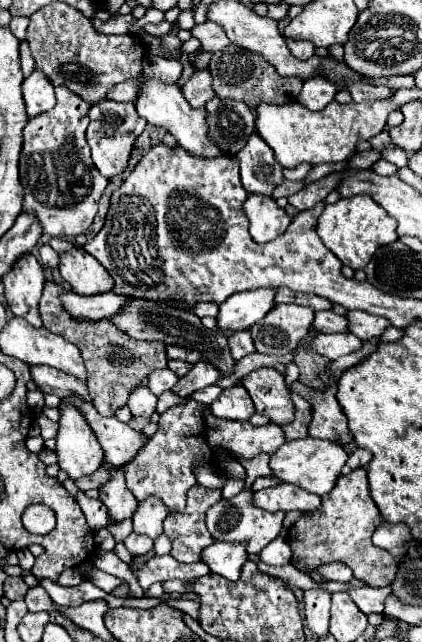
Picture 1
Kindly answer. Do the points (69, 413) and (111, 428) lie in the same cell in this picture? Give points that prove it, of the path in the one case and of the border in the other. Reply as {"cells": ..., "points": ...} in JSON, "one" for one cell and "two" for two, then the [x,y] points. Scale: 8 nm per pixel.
{"cells":"two","points":[[67,400],[71,404],[76,404],[81,409],[81,412],[84,413],[86,419],[88,419],[97,442],[104,452],[104,463]]}

